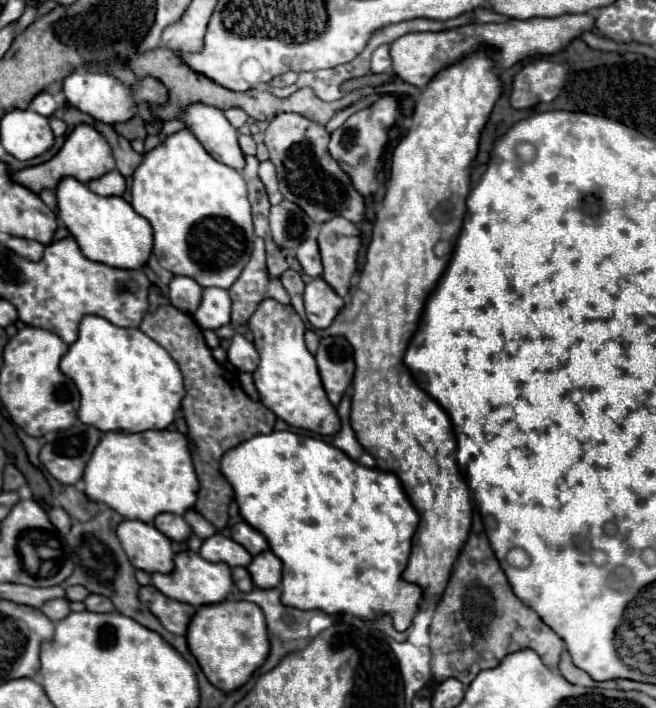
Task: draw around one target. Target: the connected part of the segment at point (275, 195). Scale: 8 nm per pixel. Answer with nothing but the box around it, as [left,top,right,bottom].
[260,160,284,204]

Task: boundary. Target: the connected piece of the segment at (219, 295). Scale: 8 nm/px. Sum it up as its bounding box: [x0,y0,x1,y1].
[194,288,230,330]

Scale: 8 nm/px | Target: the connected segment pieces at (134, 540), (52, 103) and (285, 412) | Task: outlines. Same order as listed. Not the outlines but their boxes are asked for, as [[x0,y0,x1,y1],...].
[[118,520,174,574],[30,94,58,116],[246,300,340,436]]

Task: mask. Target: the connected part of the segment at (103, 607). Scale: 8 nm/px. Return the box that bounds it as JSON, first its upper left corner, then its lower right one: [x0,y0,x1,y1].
[84,594,114,612]

